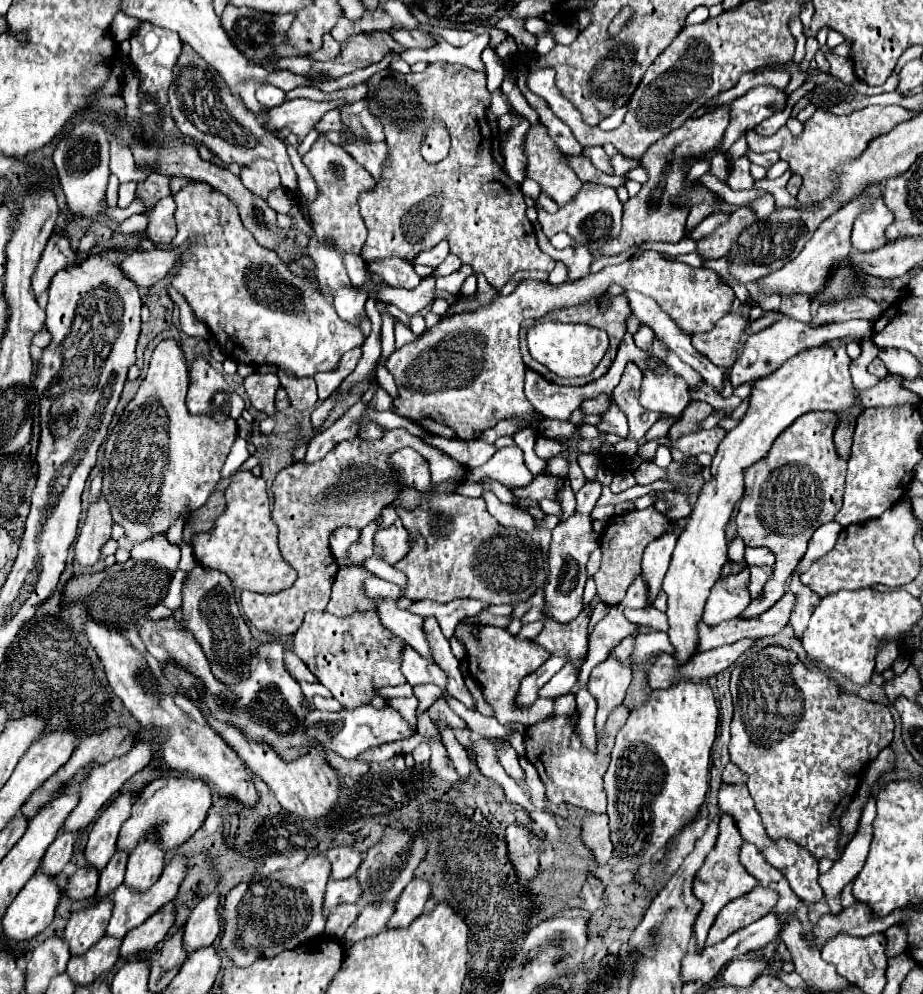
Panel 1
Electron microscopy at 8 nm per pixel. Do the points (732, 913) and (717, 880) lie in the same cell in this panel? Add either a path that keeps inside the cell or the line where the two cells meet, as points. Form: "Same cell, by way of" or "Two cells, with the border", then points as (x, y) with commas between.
Two cells, with the border (705, 946), (704, 943), (707, 939), (708, 931), (715, 923), (716, 915), (719, 915), (722, 907), (725, 907), (726, 903), (748, 894), (757, 886)

